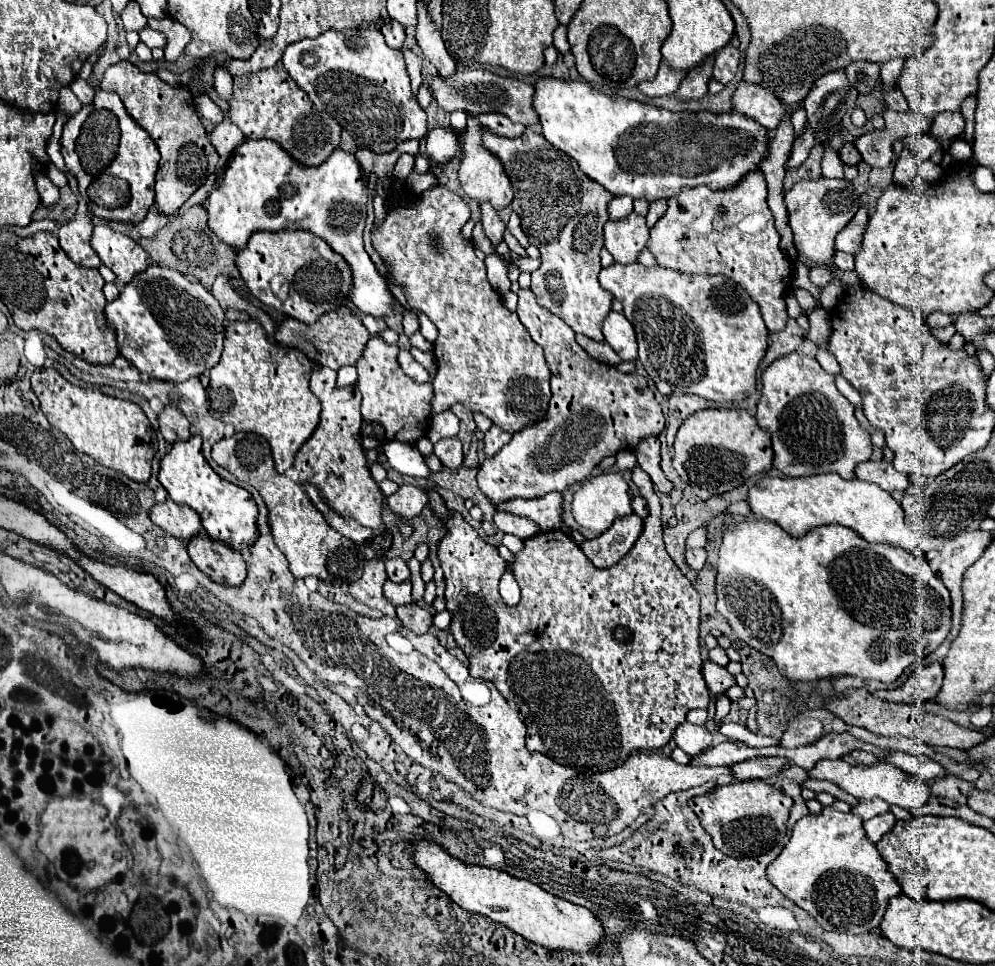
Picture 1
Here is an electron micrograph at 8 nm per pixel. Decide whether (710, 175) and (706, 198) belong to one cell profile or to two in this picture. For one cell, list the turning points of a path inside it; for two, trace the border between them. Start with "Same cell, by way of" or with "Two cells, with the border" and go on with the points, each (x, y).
Two cells, with the border (667, 201), (676, 197), (686, 188), (694, 189), (700, 186), (707, 186), (716, 192), (730, 191), (732, 188), (742, 184), (747, 175), (761, 172)

